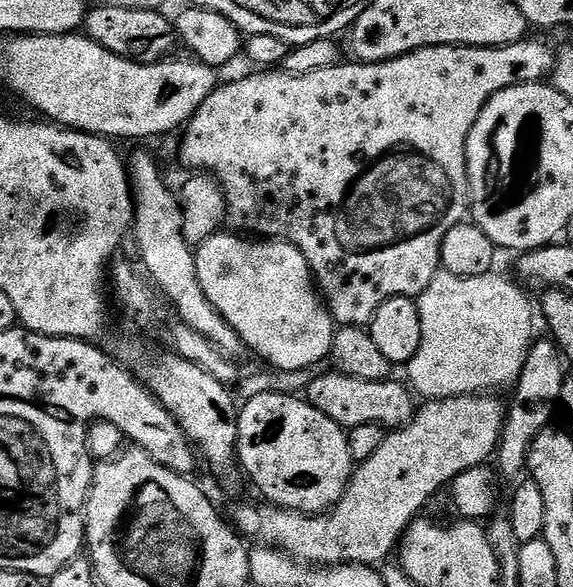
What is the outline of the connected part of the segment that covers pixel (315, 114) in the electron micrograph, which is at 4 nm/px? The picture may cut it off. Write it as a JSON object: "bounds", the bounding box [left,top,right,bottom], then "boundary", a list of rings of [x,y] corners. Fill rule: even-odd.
{"bounds":[180,38,557,328],"boundary":[[[525,38],[518,41],[516,44],[502,45],[500,47],[464,47],[462,45],[438,45],[436,47],[422,48],[415,52],[406,53],[404,56],[399,56],[393,60],[382,61],[380,64],[367,64],[361,62],[341,62],[335,64],[333,68],[326,70],[314,70],[314,74],[302,74],[301,76],[291,76],[282,70],[260,70],[255,74],[257,76],[248,76],[245,80],[236,80],[233,84],[221,83],[215,91],[212,92],[210,98],[206,102],[202,102],[202,106],[192,115],[192,119],[188,121],[183,129],[184,141],[181,142],[180,148],[184,158],[184,164],[188,170],[195,170],[200,174],[207,174],[213,177],[220,189],[224,191],[224,197],[228,203],[228,219],[229,225],[233,224],[233,229],[239,230],[244,234],[251,234],[256,238],[271,238],[274,240],[286,240],[293,244],[294,247],[303,254],[306,262],[312,268],[312,274],[316,282],[317,289],[324,298],[325,304],[328,306],[329,312],[332,313],[332,319],[337,325],[346,328],[364,328],[371,325],[374,314],[383,306],[390,298],[395,296],[410,296],[413,298],[419,297],[420,293],[427,290],[430,282],[436,276],[437,272],[441,271],[442,265],[440,262],[440,251],[442,250],[442,242],[446,238],[446,234],[450,234],[450,230],[454,230],[454,226],[465,223],[466,217],[470,212],[470,193],[468,191],[468,163],[466,162],[466,142],[470,130],[474,126],[474,122],[480,116],[480,112],[484,105],[488,103],[490,97],[498,94],[504,88],[510,88],[513,84],[538,84],[547,81],[549,77],[557,71],[556,67],[557,53],[551,52],[546,45],[540,40],[532,40]]]}

